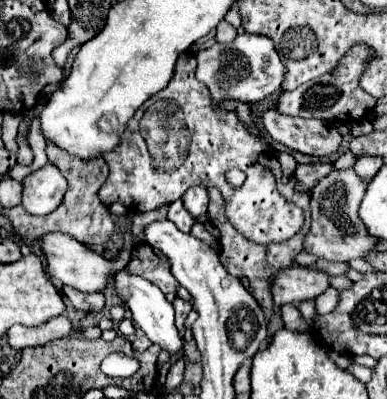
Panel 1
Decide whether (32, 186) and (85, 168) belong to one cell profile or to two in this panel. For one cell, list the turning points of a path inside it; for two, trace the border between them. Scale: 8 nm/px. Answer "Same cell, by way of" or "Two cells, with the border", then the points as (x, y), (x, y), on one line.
Two cells, with the border (60, 206), (69, 186), (67, 179), (63, 177), (59, 168), (53, 165), (53, 163), (48, 162)

